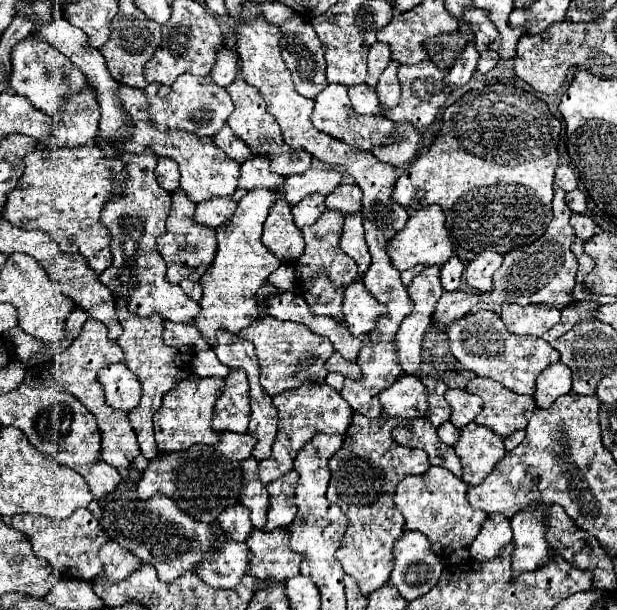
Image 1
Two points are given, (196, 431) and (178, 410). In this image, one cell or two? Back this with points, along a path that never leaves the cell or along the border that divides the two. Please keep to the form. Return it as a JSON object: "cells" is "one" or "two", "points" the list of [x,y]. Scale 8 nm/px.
{"cells":"one","points":[[183,423]]}

